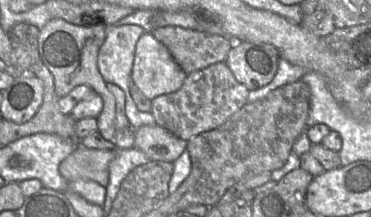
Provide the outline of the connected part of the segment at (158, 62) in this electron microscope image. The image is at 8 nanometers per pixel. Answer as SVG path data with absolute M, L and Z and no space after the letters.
M144 32L135 46L131 79L150 101L181 88L187 74L173 59L167 47Z

